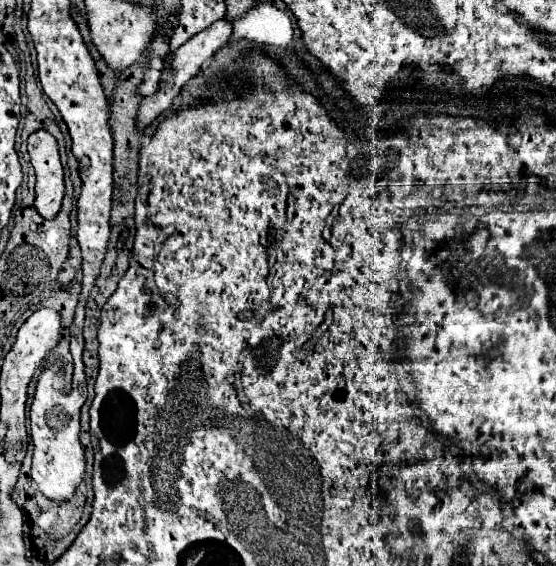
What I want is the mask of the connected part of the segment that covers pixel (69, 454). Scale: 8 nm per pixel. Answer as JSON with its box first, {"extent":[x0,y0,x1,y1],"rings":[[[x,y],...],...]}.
{"extent":[29,304,87,502],"rings":[[[77,304],[75,308],[75,318],[69,328],[69,338],[71,338],[71,354],[75,362],[75,374],[73,374],[73,386],[71,394],[63,394],[55,390],[55,378],[59,376],[59,362],[45,364],[43,372],[37,378],[35,386],[35,396],[31,402],[29,410],[29,424],[31,424],[31,438],[33,438],[33,466],[31,466],[31,480],[35,482],[37,490],[43,492],[47,498],[55,502],[69,500],[79,484],[83,482],[85,476],[85,456],[83,456],[83,446],[79,442],[79,410],[87,398],[87,382],[85,382],[85,372],[83,372],[83,318],[85,318],[85,308]]]}

